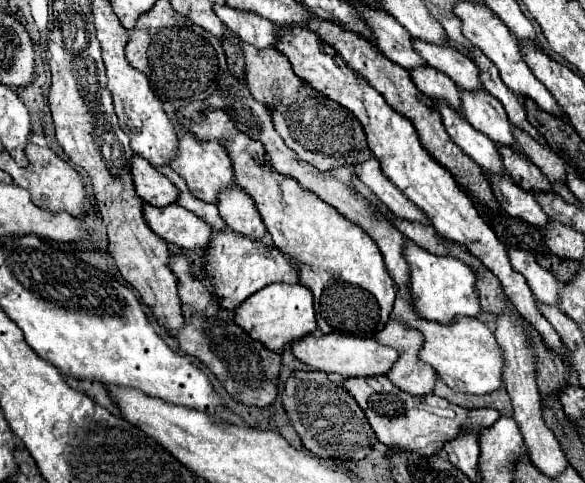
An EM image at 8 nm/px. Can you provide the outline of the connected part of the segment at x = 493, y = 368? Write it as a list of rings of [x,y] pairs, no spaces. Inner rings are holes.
[[[414,318],[408,324],[410,328],[416,328],[424,334],[420,358],[428,362],[452,390],[482,396],[502,388],[502,346],[496,342],[486,324],[482,324],[478,318],[462,318],[462,322],[454,322],[454,326],[442,326],[440,322],[430,322],[422,318]]]

